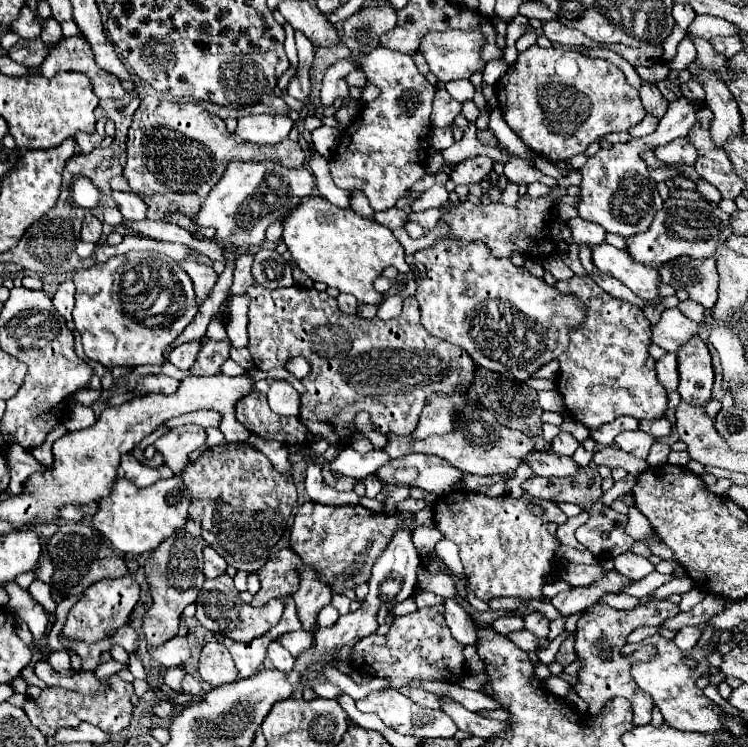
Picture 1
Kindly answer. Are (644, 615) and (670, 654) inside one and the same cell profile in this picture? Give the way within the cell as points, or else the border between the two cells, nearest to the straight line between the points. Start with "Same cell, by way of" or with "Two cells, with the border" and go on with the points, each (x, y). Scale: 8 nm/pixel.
Two cells, with the border (625, 657), (632, 656), (645, 645), (656, 647), (656, 655), (652, 659), (636, 661), (631, 667)

